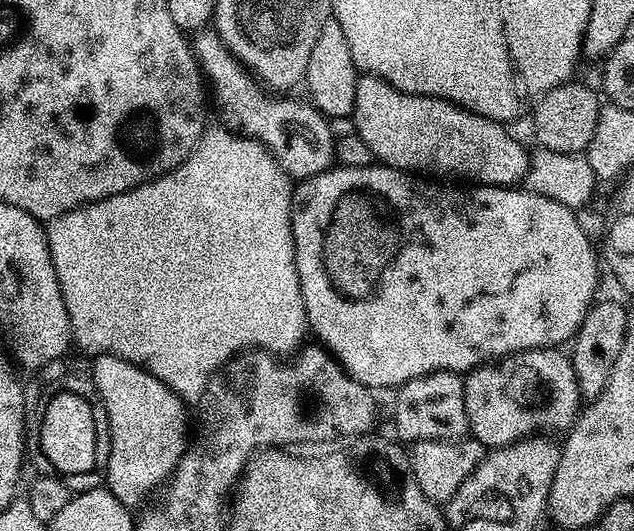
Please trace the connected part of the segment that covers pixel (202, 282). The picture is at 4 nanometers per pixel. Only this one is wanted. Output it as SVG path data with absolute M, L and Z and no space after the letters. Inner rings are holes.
M221 130L202 134L197 148L187 156L181 166L177 166L172 172L162 174L151 182L145 182L135 190L129 190L99 202L89 202L86 206L79 206L76 210L70 210L66 214L49 219L44 226L47 243L50 246L56 276L60 280L64 304L68 308L70 333L76 346L82 350L91 350L91 355L94 356L105 352L118 354L121 358L127 358L129 362L135 362L137 366L150 371L166 386L177 391L179 398L187 404L193 404L194 401L197 403L206 393L206 381L209 380L210 375L243 348L257 344L259 347L278 352L282 342L287 342L290 348L297 347L302 340L300 339L302 329L305 331L308 323L304 300L300 292L300 280L294 263L291 209L292 202L286 199L282 181L275 176L273 165L267 158L266 152L252 142L239 141L239 136L234 136L232 130ZM216 250L218 254L226 254L226 260L230 258L238 260L240 256L244 256L244 260L250 260L254 264L254 266L250 264L250 268L254 268L252 270L254 274L194 274L196 270L192 262L202 262L202 258L204 258L204 264L208 260L212 262L212 256L216 254ZM174 266L180 266L180 274L174 274Z

